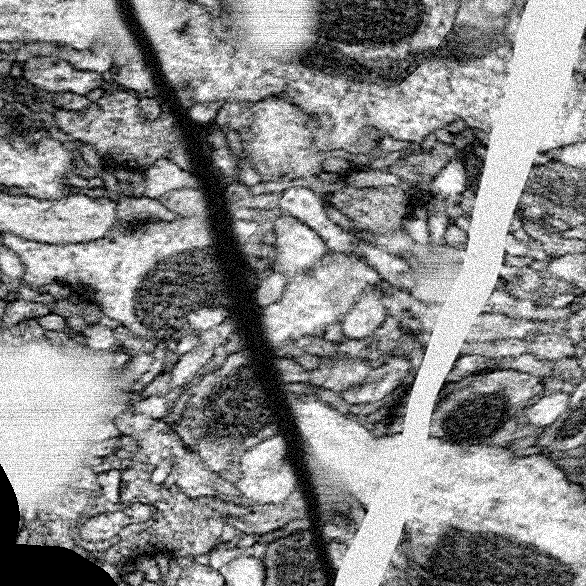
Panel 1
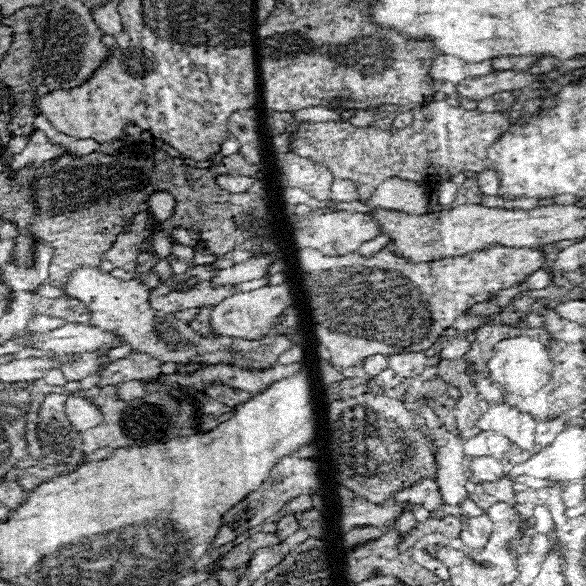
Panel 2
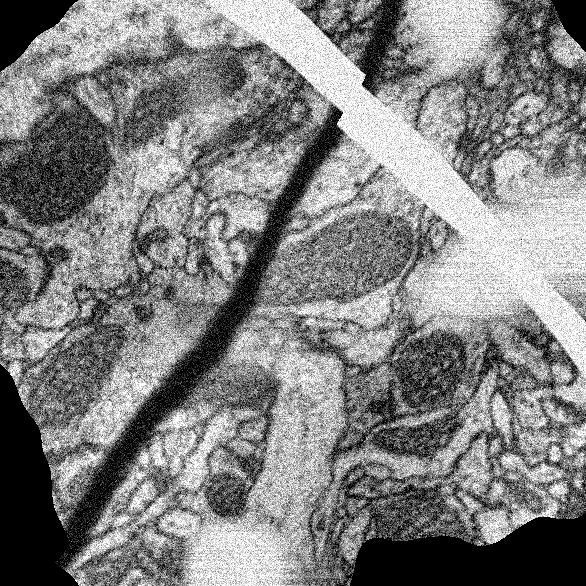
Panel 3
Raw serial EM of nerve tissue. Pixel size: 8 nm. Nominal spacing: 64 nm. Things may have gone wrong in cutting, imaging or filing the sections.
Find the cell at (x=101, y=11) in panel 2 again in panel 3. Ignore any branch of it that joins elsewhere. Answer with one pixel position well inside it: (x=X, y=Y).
(x=11, y=239)

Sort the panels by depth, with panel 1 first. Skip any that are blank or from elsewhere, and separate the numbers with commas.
1, 2, 3

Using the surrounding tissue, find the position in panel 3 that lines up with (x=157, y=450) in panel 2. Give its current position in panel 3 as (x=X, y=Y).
(x=247, y=509)

